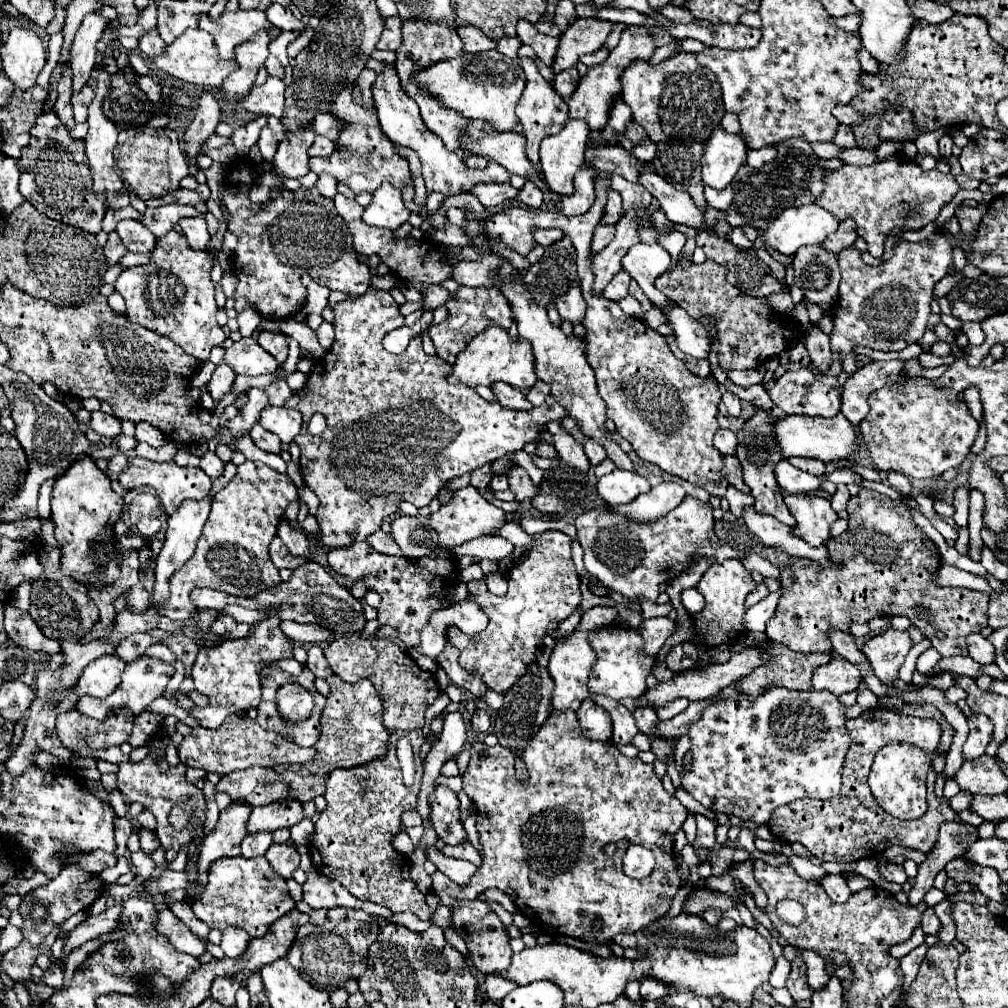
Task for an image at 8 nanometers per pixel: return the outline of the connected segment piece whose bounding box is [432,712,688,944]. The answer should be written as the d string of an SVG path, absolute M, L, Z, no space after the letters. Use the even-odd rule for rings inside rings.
M576 712L552 714L538 730L530 746L522 752L522 762L528 772L526 782L518 780L514 768L516 754L508 748L500 744L490 748L476 742L472 744L470 754L472 758L468 770L462 774L462 788L476 806L482 866L464 888L440 872L432 874L432 890L446 908L454 910L454 900L472 900L486 888L498 888L508 894L518 912L534 926L542 928L542 932L554 936L574 936L592 944L604 944L618 932L634 934L670 910L672 898L680 890L678 866L672 850L674 834L682 828L688 812L664 790L650 764L644 764L640 758L622 756L610 742L594 742L582 736ZM612 842L616 846L616 854L608 856L604 846ZM630 844L642 844L656 856L656 866L644 880L628 878L622 872L622 856ZM596 918L602 922L598 932L594 930Z

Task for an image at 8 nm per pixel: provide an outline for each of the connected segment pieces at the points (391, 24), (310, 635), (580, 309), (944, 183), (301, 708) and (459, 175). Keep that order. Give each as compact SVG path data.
M396 16L396 18L386 18L386 24L384 24L384 32L376 44L378 50L398 50L400 46L400 40L402 40L402 20Z
M284 622L280 624L282 632L290 636L290 640L300 642L300 644L320 644L330 640L332 632L328 628L322 628L318 624L298 624L298 622Z
M574 282L574 286L570 286L570 290L556 300L556 308L558 308L560 316L566 318L566 320L576 322L576 320L582 320L584 318L586 304L584 304L582 290L580 290L580 284L578 282Z
M888 156L872 166L840 166L838 170L826 172L826 188L816 204L828 208L838 222L852 218L858 236L868 244L868 252L874 258L880 258L884 252L884 240L894 228L920 230L928 222L934 222L958 188L960 186L952 174L942 174L938 170L924 172L920 164L910 158L900 160Z
M286 684L278 690L278 708L284 718L296 722L306 720L314 708L314 698L298 684Z
M386 64L386 68L382 72L378 72L372 94L374 94L374 102L376 102L382 132L386 132L386 136L394 144L406 146L406 148L410 148L418 154L420 164L422 164L422 176L424 176L428 192L442 192L446 196L454 196L454 194L462 194L462 190L470 192L470 188L478 182L498 182L498 184L500 182L510 182L510 174L504 172L500 164L490 162L484 170L470 170L470 168L466 168L466 164L464 164L464 160L458 152L446 150L442 140L438 136L434 136L434 132L430 132L426 128L426 124L422 122L418 104L406 92L402 92L400 80L398 80L392 64Z

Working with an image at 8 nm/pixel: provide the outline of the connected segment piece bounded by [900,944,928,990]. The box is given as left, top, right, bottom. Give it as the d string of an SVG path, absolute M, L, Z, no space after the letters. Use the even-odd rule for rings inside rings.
M920 944L918 948L914 948L912 952L908 952L904 958L900 958L900 968L904 972L904 990L908 990L908 984L916 978L918 966L924 960L924 954L928 950L928 944Z

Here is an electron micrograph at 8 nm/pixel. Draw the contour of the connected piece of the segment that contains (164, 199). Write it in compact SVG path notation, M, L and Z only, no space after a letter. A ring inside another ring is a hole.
M178 188L178 190L174 190L174 192L166 194L166 196L160 196L158 200L148 200L146 204L152 206L152 208L158 208L158 206L174 204L174 202L176 202L176 204L188 204L188 206L194 206L194 208L198 208L202 214L208 212L206 202L198 196L198 192L194 192L194 190L184 190L184 188Z

